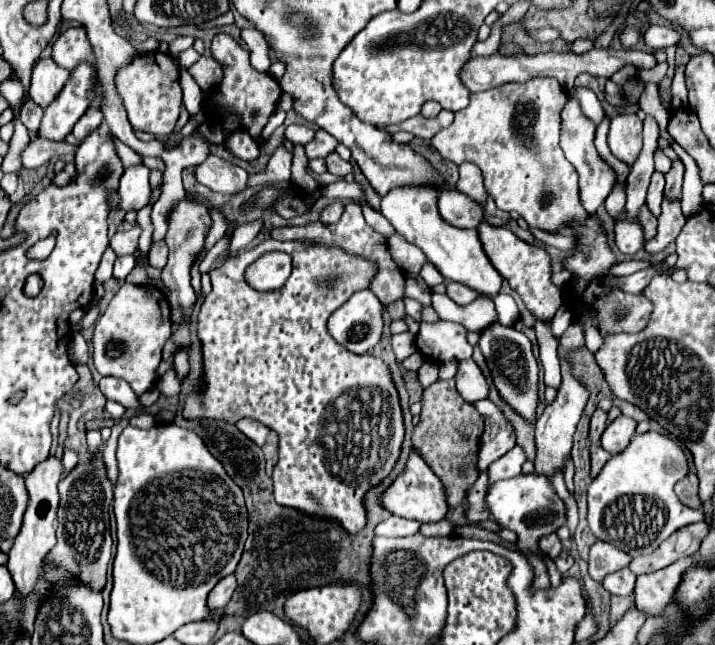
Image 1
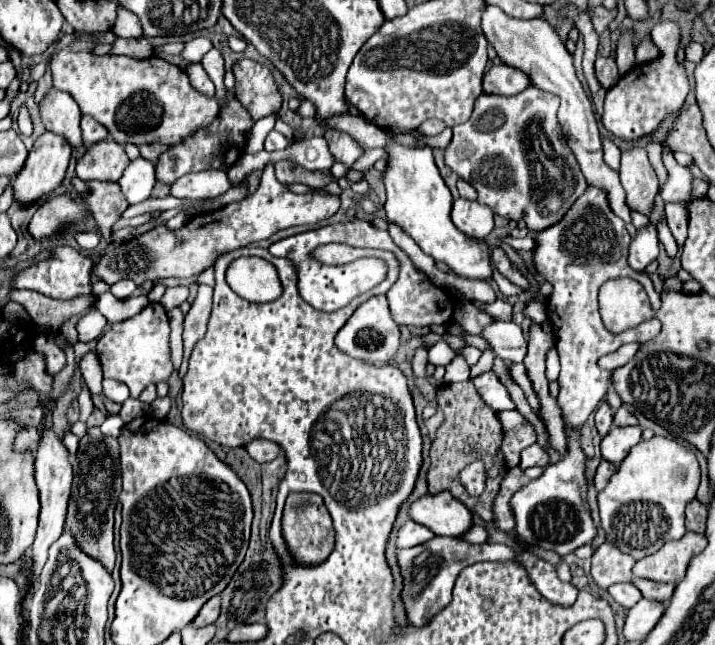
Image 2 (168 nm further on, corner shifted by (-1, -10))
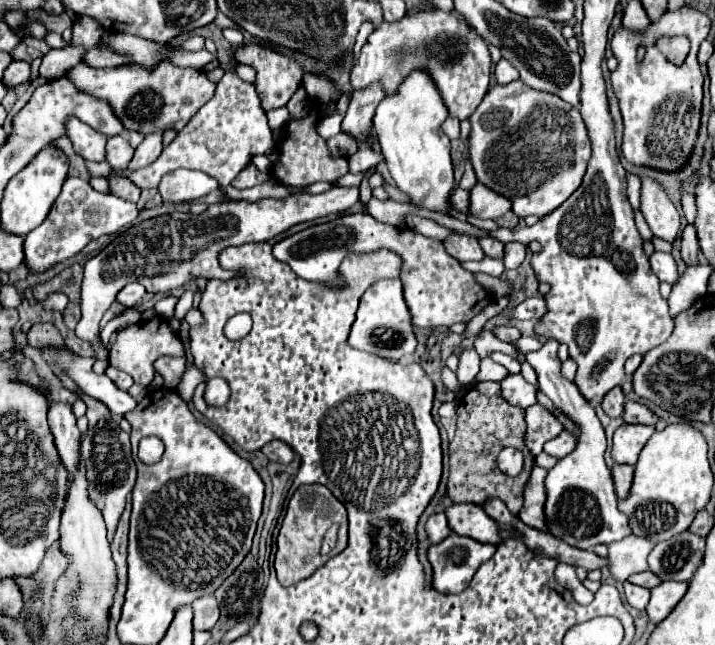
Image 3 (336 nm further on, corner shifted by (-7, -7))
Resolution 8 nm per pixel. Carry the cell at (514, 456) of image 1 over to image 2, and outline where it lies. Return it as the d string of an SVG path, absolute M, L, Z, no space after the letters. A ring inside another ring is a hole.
M531 445L531 447L527 447L527 449L521 451L521 463L519 463L519 469L525 471L527 467L533 467L533 465L545 467L547 461L549 461L547 451L545 451L543 447L539 447L539 445Z

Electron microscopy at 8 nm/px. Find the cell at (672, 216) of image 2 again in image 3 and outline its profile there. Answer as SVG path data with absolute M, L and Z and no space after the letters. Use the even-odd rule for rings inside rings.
M689 224L683 234L681 234L681 256L687 266L699 266L699 242L697 242L697 232Z

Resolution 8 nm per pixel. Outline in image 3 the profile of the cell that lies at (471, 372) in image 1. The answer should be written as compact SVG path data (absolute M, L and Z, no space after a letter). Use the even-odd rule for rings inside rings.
M511 374L507 376L507 380L501 382L503 388L503 398L513 404L513 406L521 406L521 408L529 408L531 404L537 402L537 386L529 384L521 374Z

